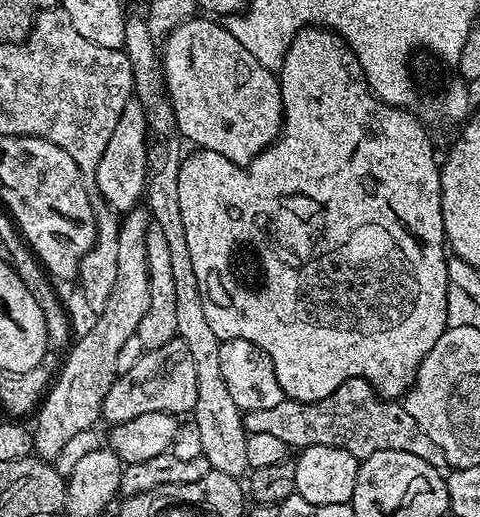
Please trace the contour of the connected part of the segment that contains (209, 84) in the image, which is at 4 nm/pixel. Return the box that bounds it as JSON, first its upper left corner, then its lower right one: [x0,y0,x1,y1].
[160,17,282,167]

